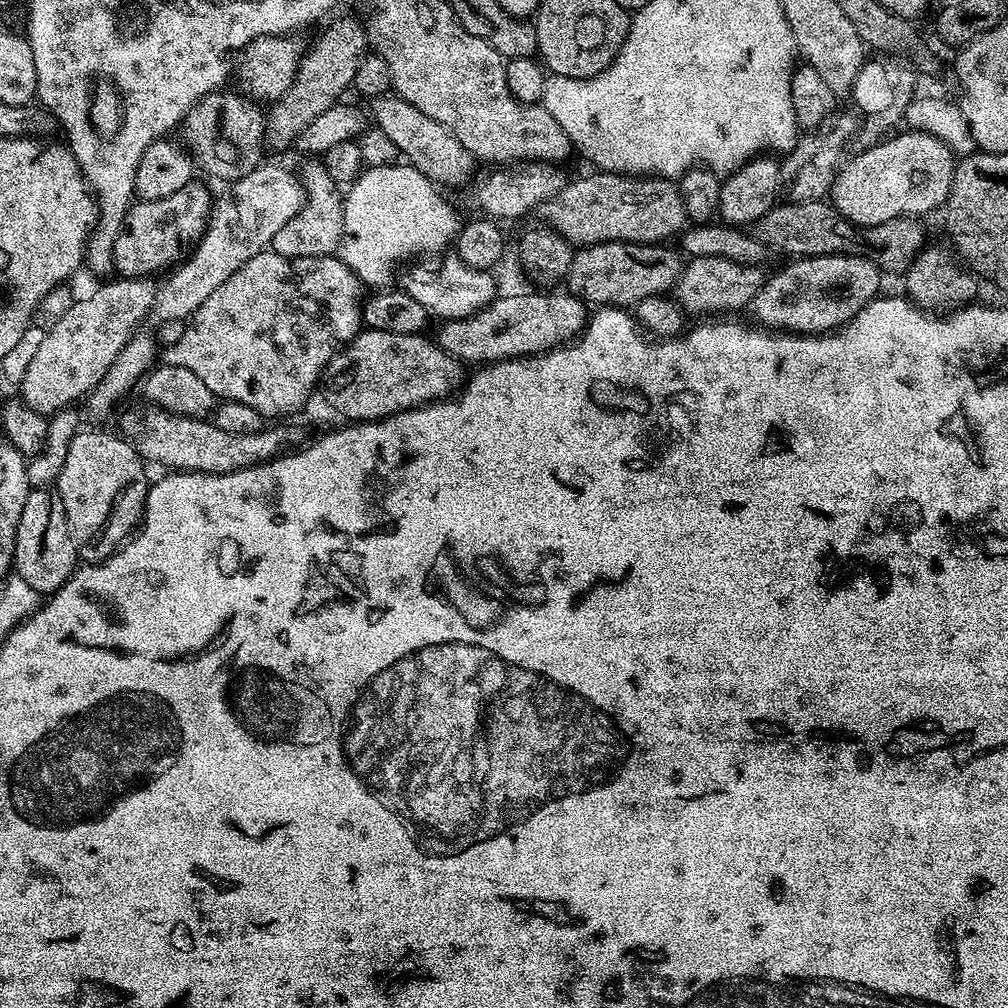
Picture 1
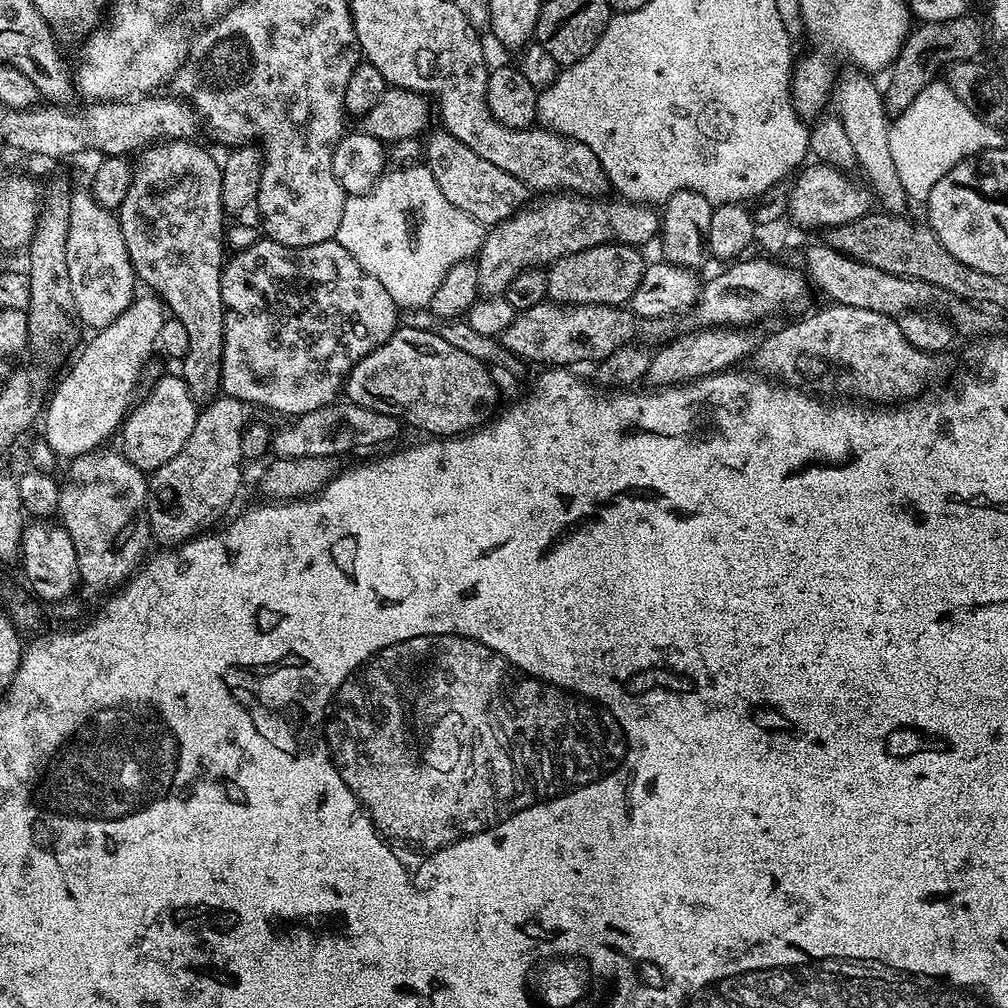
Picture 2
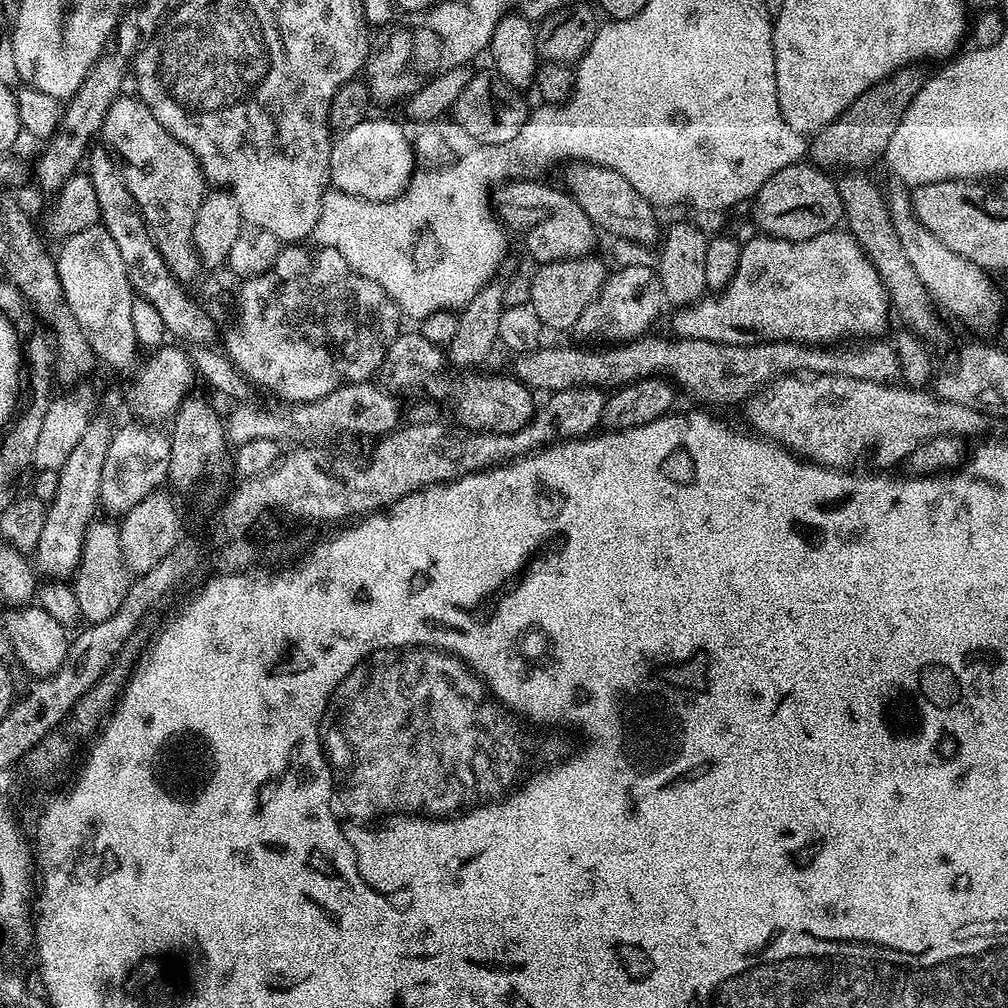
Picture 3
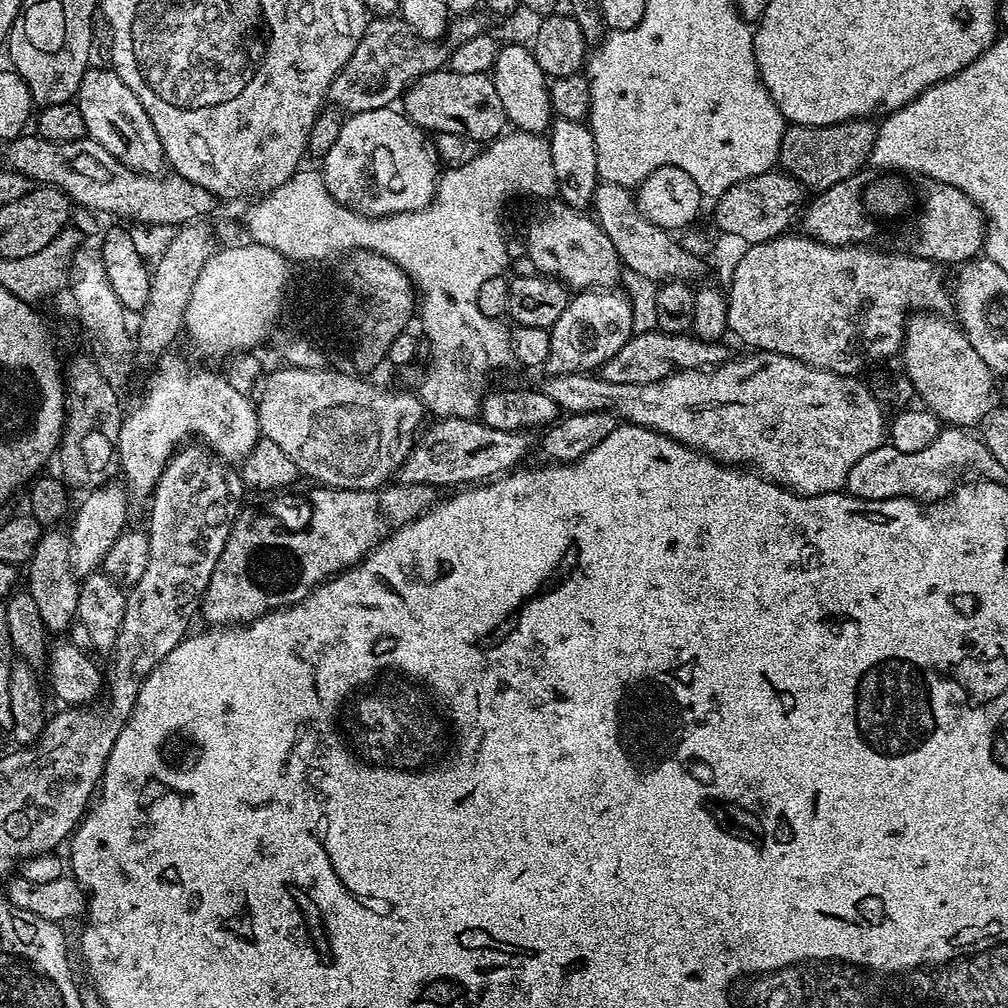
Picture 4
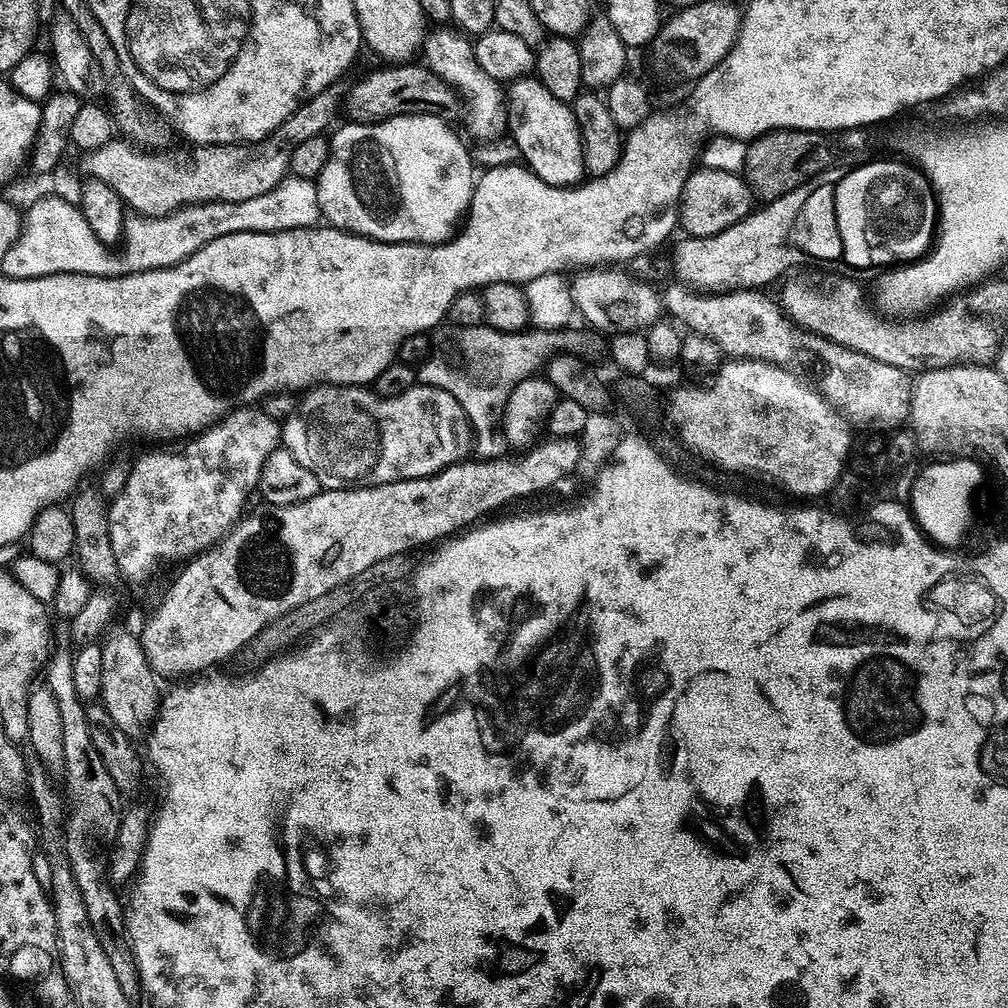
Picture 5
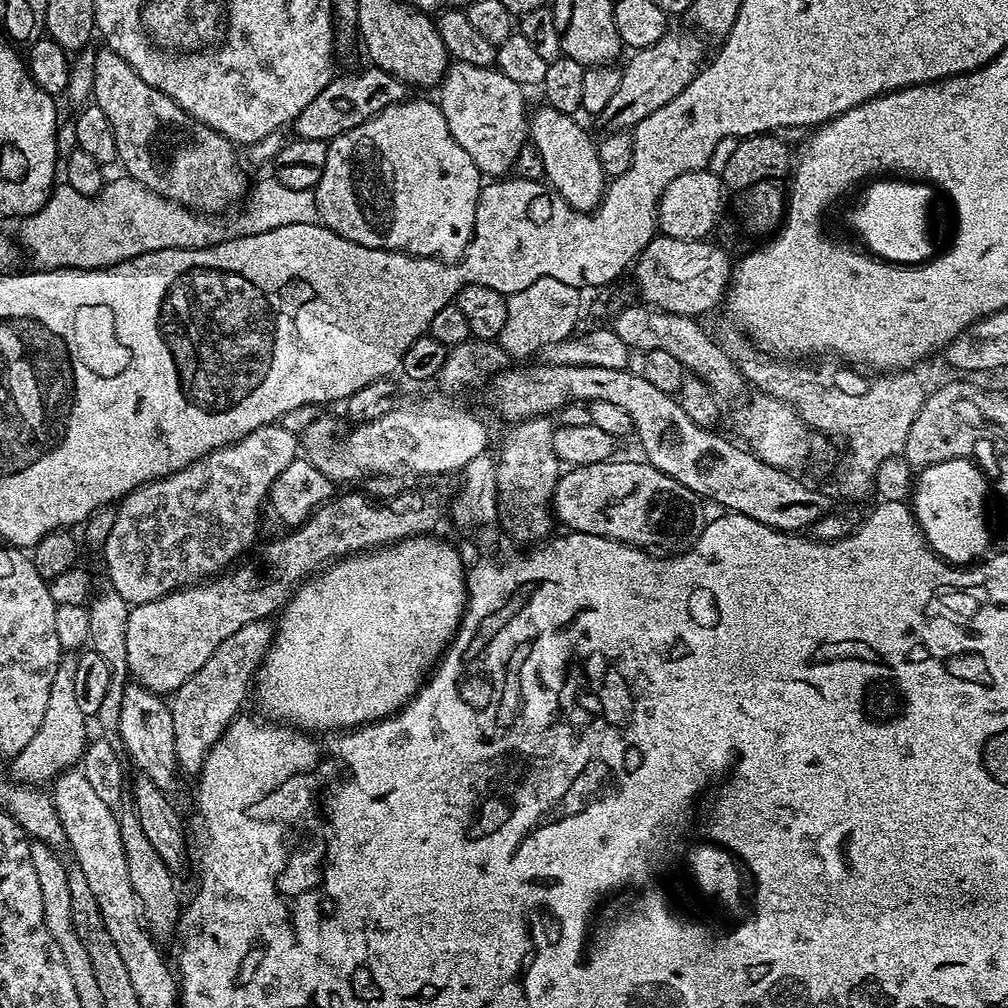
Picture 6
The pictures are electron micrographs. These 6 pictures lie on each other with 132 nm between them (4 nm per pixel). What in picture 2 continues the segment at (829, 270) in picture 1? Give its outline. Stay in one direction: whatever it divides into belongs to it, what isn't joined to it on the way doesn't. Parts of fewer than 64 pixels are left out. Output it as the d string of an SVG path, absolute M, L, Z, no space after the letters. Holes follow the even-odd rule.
M736 326L719 328L698 328L664 347L652 355L647 382L653 387L668 387L672 384L688 383L691 380L711 376L716 372L727 371L735 367L743 357L749 357L755 349L755 339L745 329Z

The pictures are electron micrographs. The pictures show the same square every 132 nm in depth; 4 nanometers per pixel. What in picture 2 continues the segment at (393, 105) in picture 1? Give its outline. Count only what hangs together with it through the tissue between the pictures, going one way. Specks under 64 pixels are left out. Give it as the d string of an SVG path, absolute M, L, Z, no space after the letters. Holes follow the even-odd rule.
M431 132L427 133L428 141L423 141L422 156L430 174L434 174L434 182L438 182L438 190L446 194L446 202L454 202L458 210L470 214L485 226L502 222L525 207L530 190L522 181L514 178L514 174L506 174L506 170L498 170L494 162L478 158L478 154L470 150L470 146L458 142L458 138L454 138L449 132Z

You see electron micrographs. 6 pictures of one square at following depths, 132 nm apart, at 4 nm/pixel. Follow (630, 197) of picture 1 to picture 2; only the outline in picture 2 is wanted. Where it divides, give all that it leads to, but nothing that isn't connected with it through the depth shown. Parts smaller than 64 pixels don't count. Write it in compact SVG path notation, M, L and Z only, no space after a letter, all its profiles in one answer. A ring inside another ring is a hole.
M548 194L537 204L529 203L515 212L510 218L491 225L484 233L484 241L475 257L478 266L478 282L481 293L502 294L514 282L514 278L522 270L550 266L563 256L578 254L582 250L590 250L603 244L631 244L645 246L657 239L660 231L661 213L655 207L646 204L633 204L631 200L615 198L585 198L575 194Z

